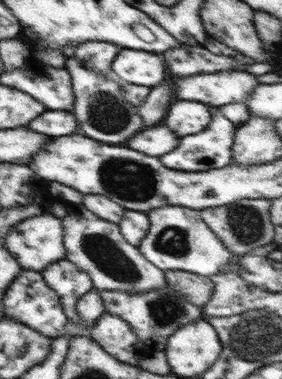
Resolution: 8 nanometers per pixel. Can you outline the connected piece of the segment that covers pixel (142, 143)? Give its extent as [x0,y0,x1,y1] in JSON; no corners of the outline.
[127,125,179,157]

